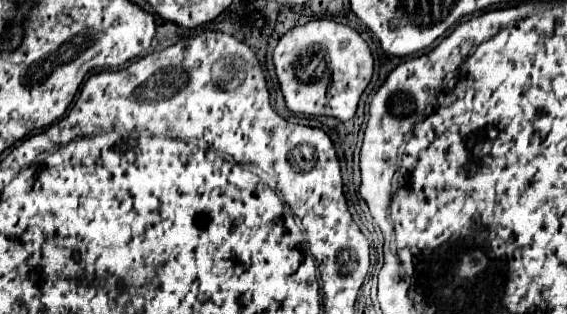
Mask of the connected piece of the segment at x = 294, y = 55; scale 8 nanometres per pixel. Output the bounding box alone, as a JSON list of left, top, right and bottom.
[273,19,373,121]

